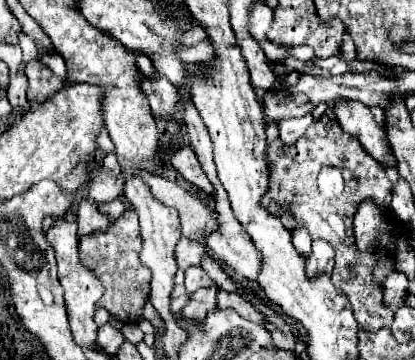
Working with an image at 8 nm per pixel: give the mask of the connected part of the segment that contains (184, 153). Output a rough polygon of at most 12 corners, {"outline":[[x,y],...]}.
{"outline":[[190,146],[180,148],[170,164],[182,178],[206,194],[212,192],[206,174]]}

